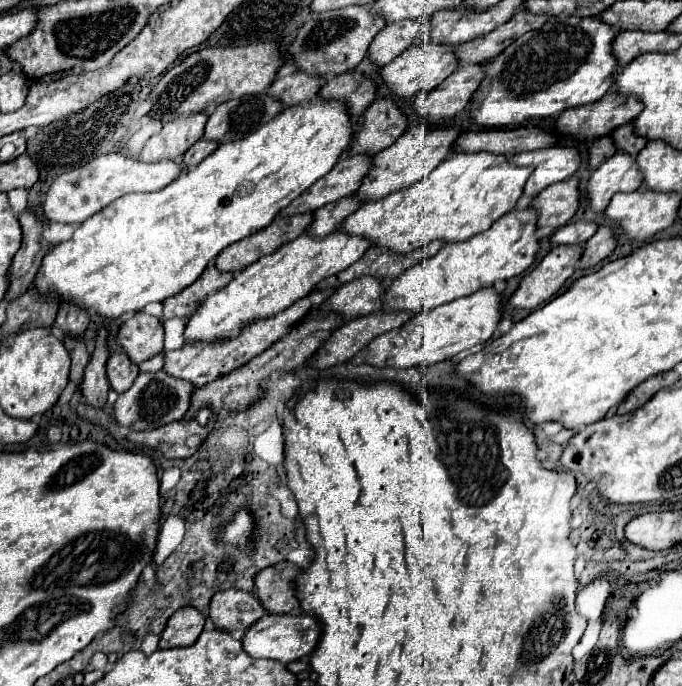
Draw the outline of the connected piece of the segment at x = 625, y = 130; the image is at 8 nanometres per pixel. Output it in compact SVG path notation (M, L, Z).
M626 123L626 125L618 127L610 137L612 137L612 141L614 141L616 151L626 153L626 155L634 155L634 153L638 153L638 151L646 145L646 139L634 135L632 123Z

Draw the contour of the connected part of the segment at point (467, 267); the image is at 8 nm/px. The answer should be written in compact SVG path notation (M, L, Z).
M526 207L520 211L510 211L502 215L488 231L474 235L464 243L444 245L434 257L410 267L400 277L392 279L382 295L382 311L408 311L418 315L422 311L430 311L442 303L454 301L458 297L466 297L482 287L492 287L496 281L506 281L524 273L536 253L536 211Z

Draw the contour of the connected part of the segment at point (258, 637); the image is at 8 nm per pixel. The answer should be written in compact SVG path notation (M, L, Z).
M268 615L262 617L260 621L256 621L242 637L244 649L252 655L252 657L264 657L264 659L276 659L284 665L298 661L302 657L308 657L314 653L314 649L320 643L324 625L320 623L318 617L314 615Z

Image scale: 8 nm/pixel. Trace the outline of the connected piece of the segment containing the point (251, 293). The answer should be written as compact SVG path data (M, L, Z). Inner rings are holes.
M302 233L294 241L282 245L276 253L266 255L252 263L250 267L238 271L234 279L222 287L220 291L208 295L198 311L192 313L192 317L186 323L184 329L184 343L216 343L238 337L242 329L258 319L274 317L276 313L288 309L298 299L306 297L318 281L340 273L346 269L346 265L356 263L364 251L370 247L370 243L362 237L350 237L344 233L330 233L324 239L310 237Z

